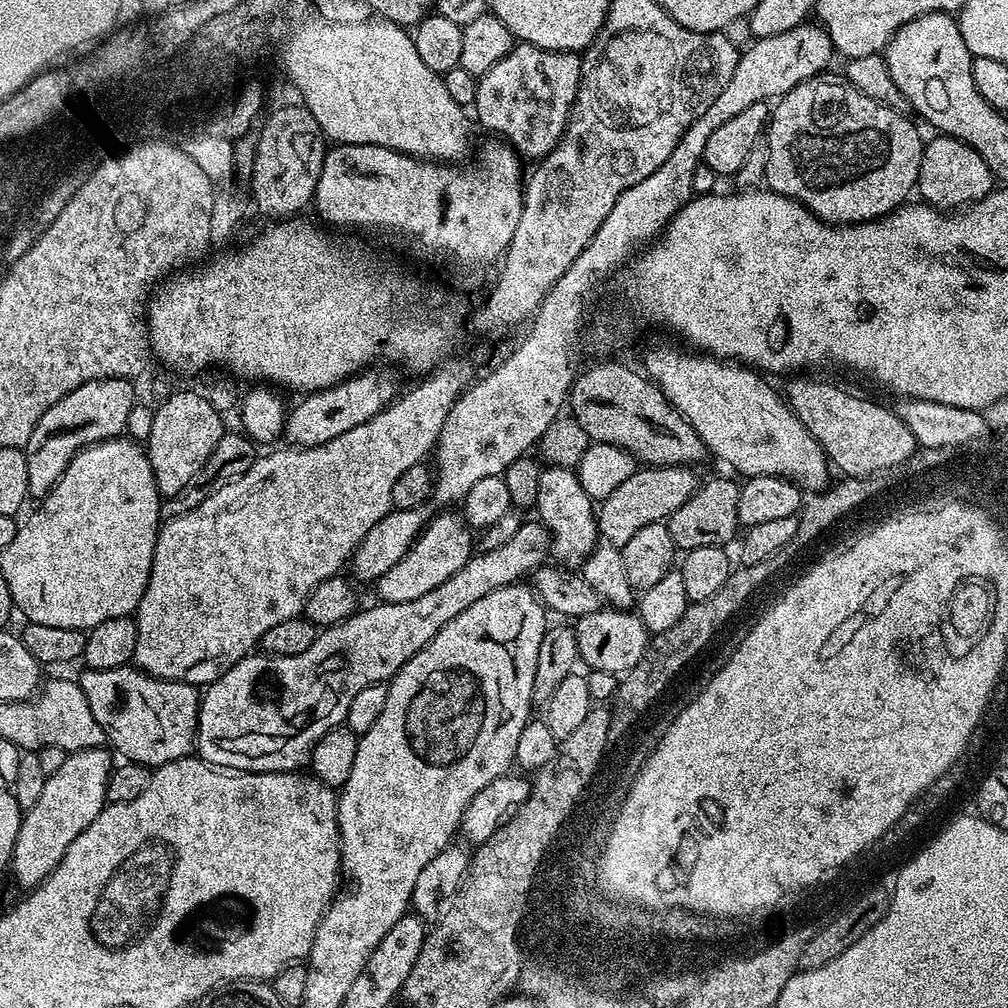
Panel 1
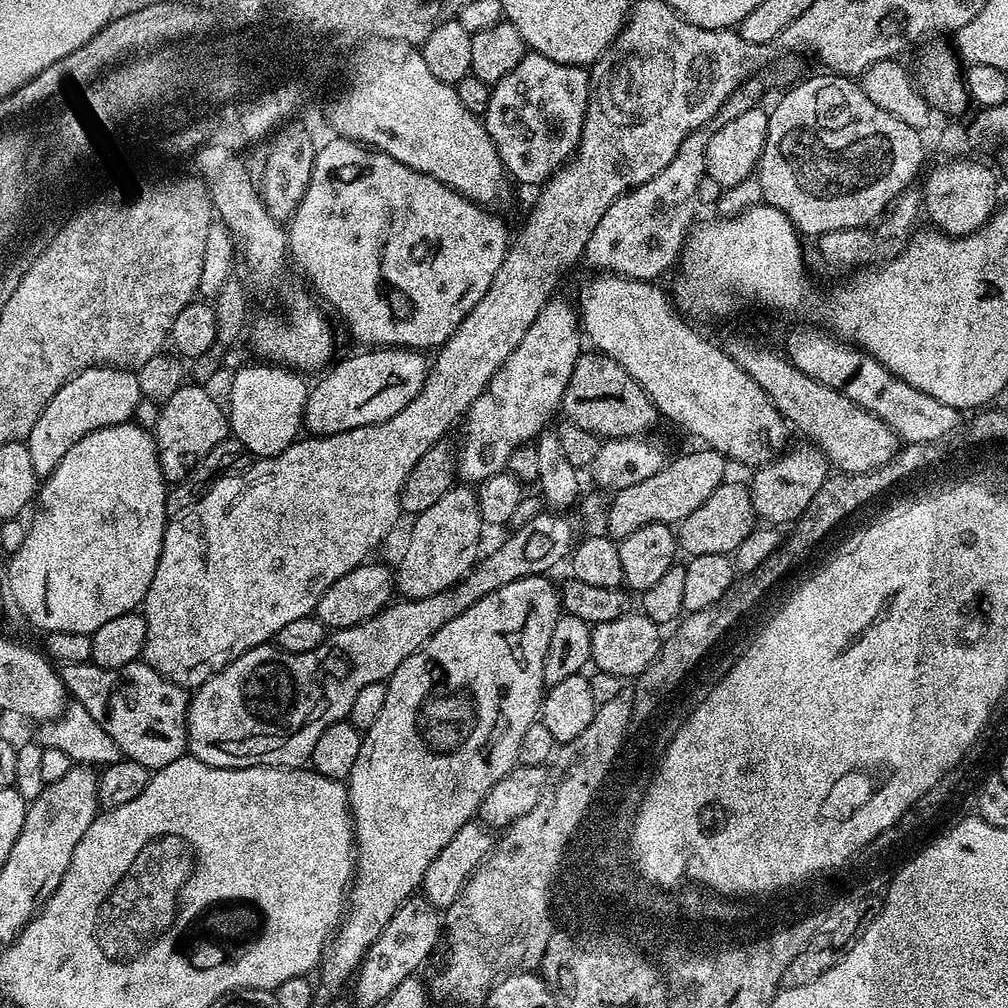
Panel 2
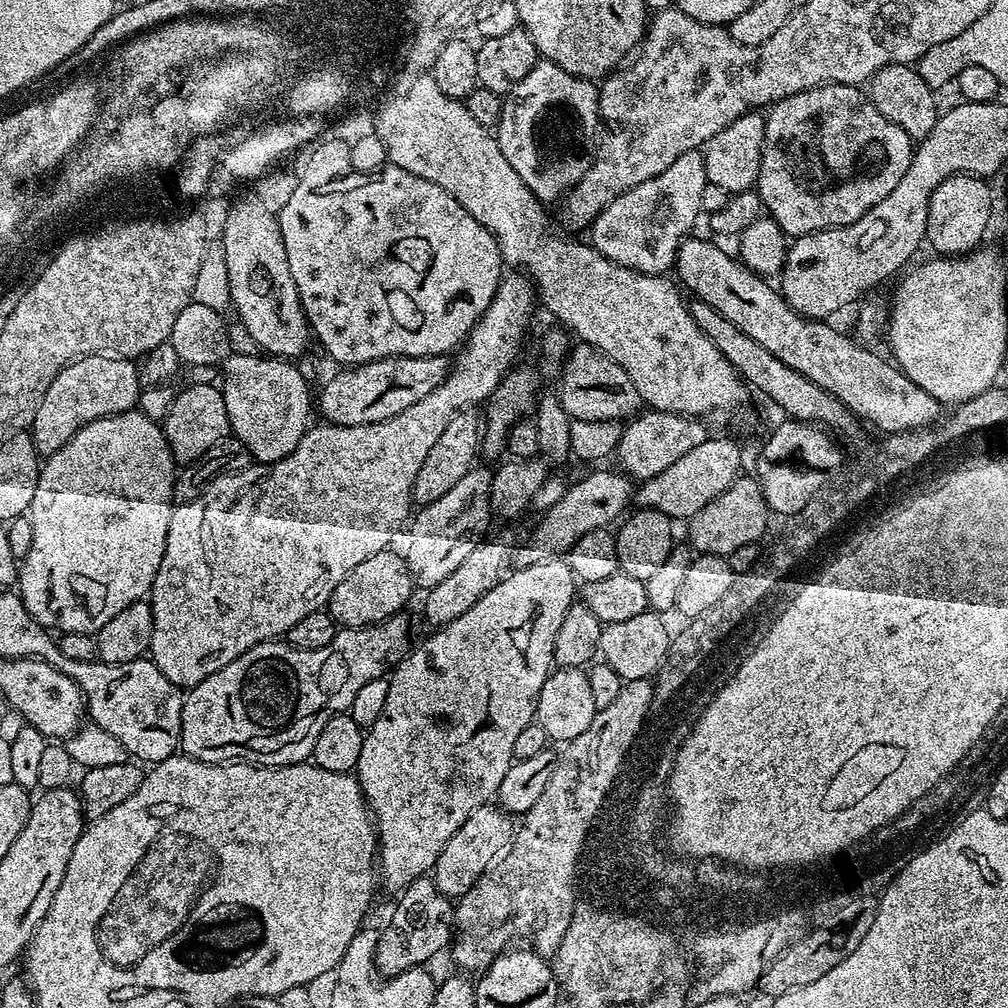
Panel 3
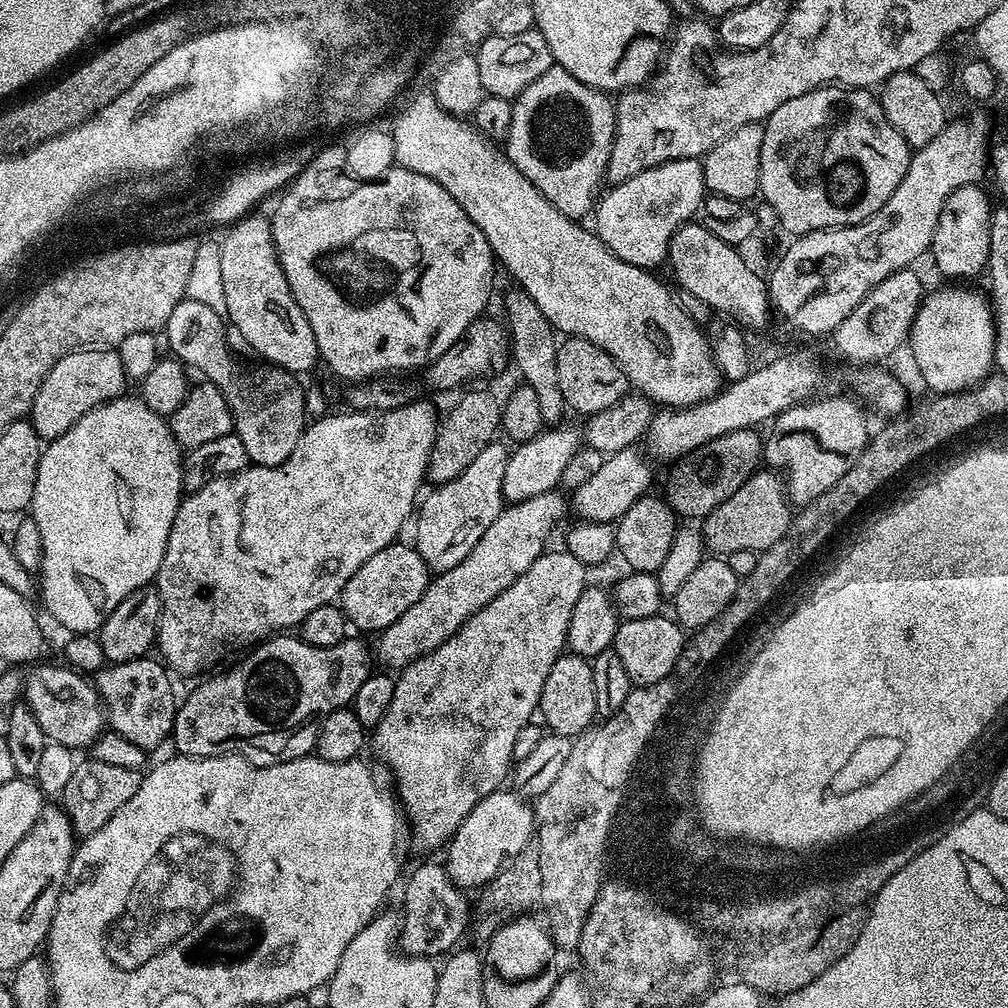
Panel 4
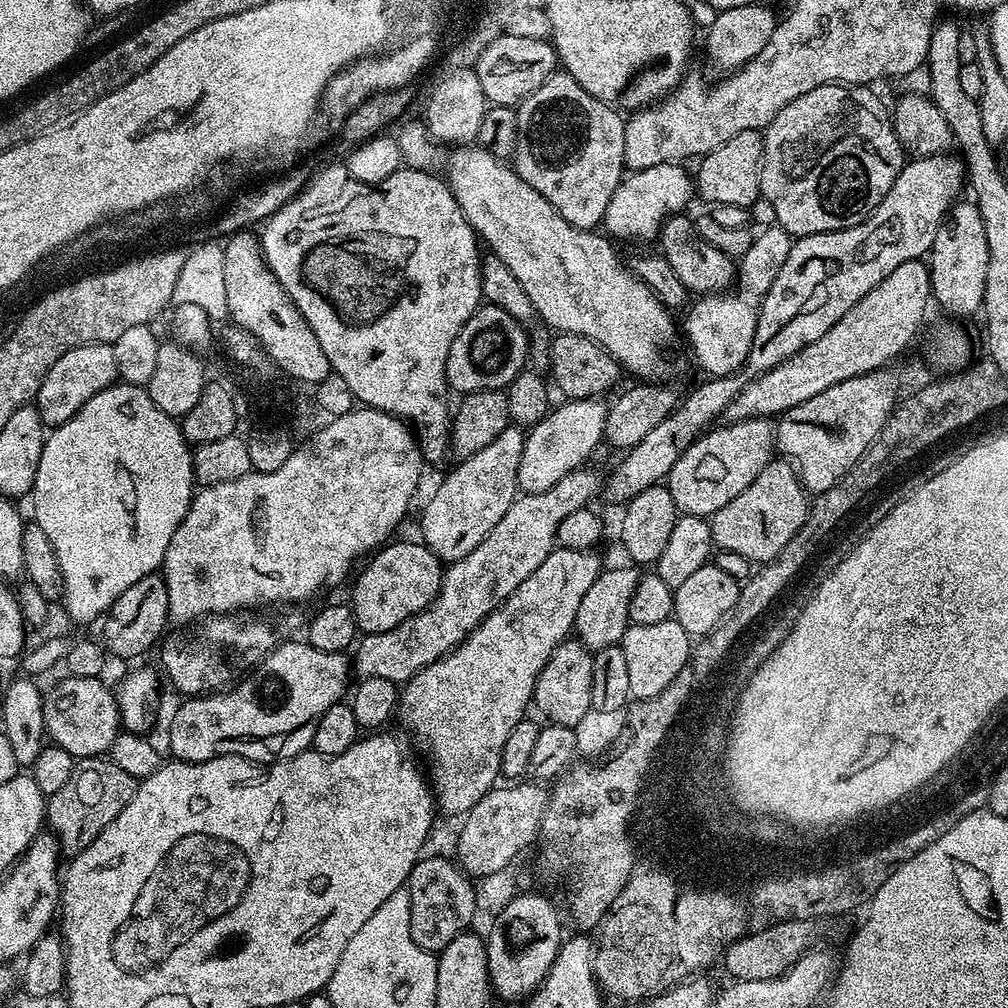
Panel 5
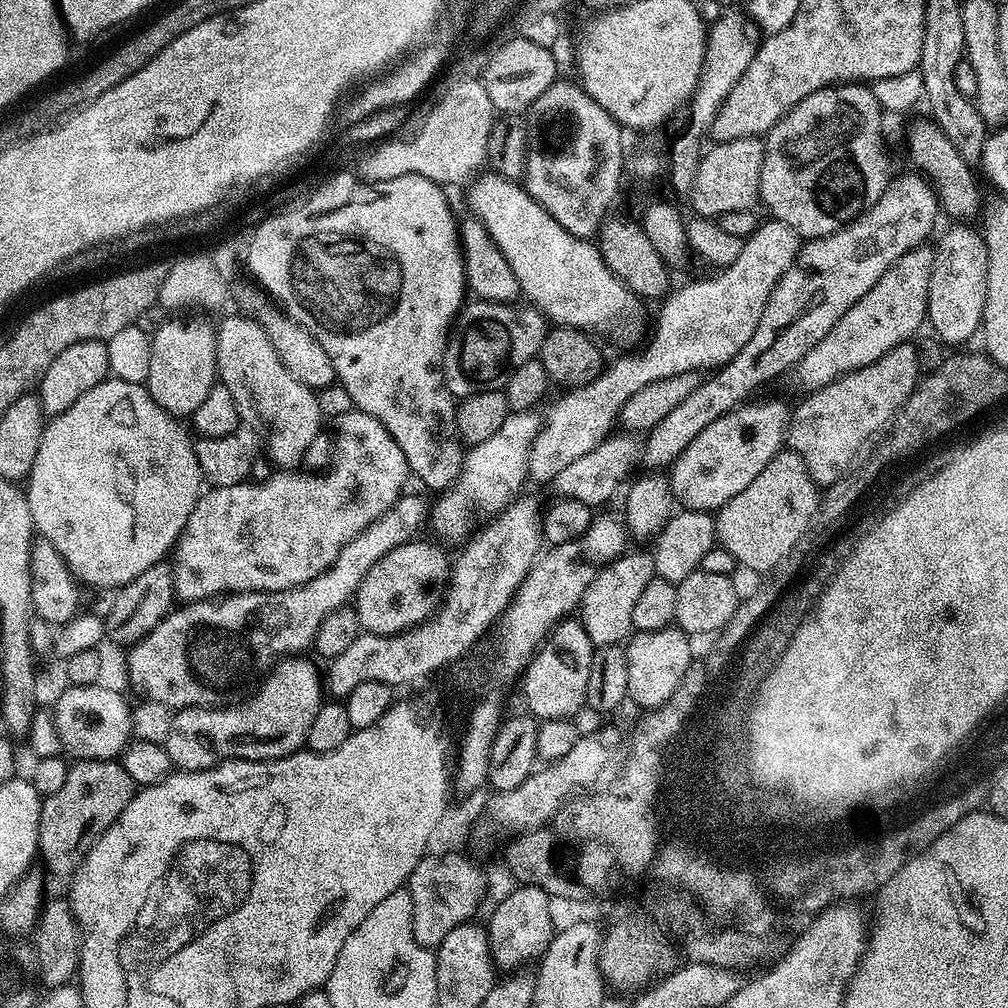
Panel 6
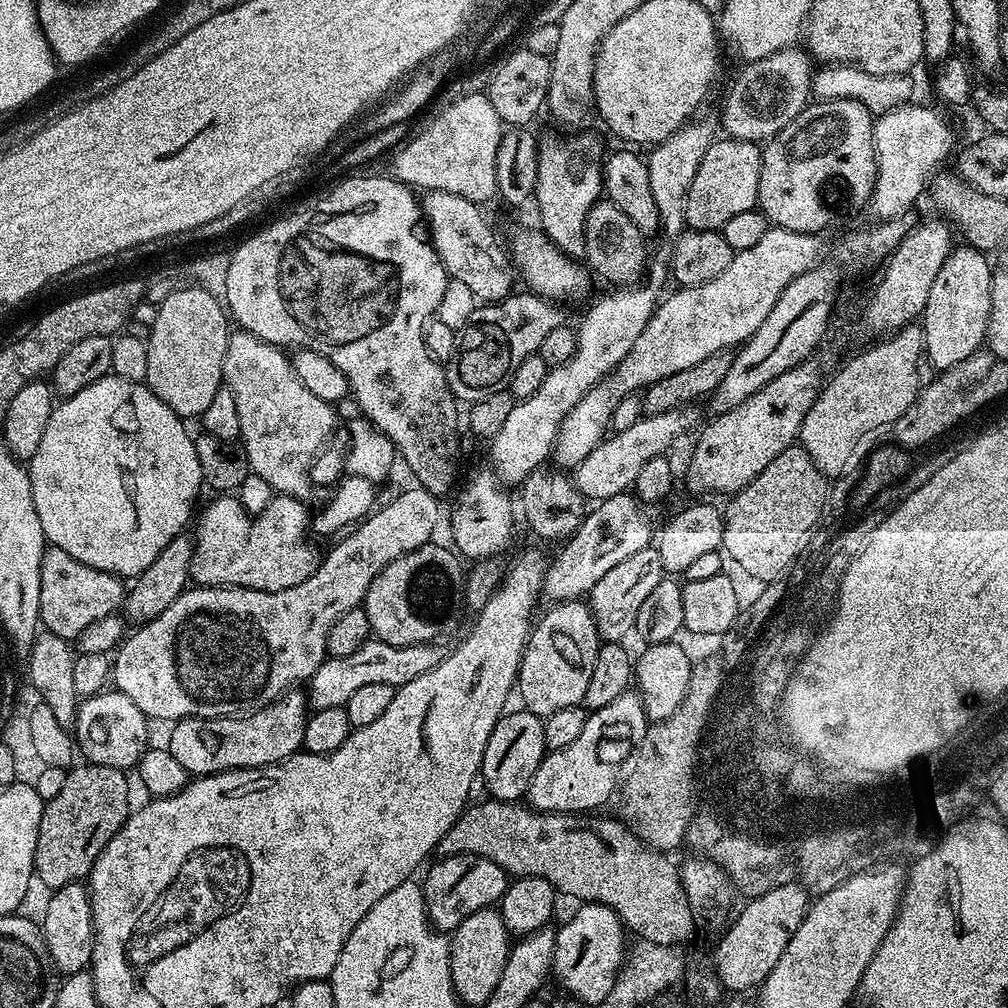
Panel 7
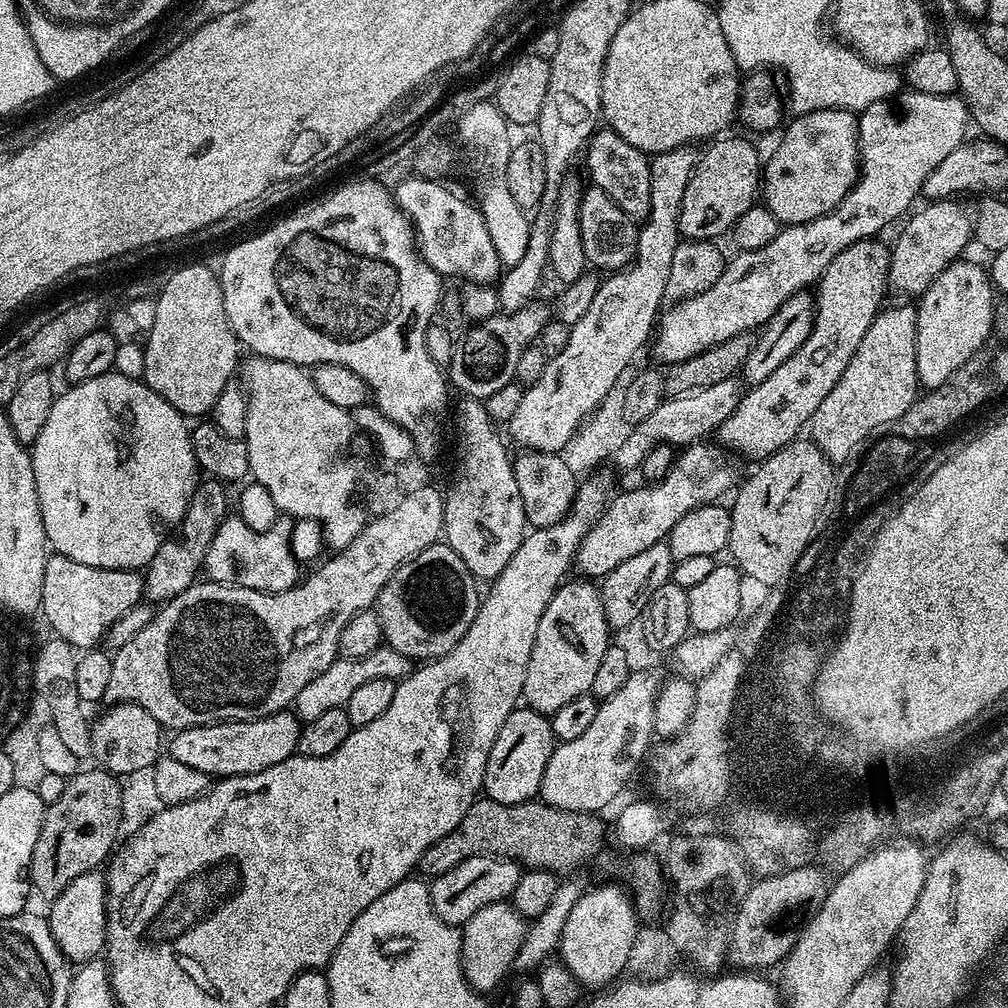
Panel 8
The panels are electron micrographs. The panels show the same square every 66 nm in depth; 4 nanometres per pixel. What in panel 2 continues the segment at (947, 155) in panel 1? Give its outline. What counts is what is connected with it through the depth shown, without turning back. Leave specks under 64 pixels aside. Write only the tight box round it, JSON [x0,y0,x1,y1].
[922,158,998,236]

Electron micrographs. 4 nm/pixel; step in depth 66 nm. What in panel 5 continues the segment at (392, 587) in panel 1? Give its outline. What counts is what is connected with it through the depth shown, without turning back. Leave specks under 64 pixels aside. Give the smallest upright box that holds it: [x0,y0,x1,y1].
[420,426,525,562]

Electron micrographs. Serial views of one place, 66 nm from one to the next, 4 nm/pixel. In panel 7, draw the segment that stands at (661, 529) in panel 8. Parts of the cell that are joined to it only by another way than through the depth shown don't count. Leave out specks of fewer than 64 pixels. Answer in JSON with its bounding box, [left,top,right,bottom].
[544,491,654,602]

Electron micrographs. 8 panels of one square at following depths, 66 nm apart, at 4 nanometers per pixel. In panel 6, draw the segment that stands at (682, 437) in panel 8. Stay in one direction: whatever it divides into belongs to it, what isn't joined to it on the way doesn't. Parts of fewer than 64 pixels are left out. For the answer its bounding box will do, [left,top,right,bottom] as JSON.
[550,434,642,506]

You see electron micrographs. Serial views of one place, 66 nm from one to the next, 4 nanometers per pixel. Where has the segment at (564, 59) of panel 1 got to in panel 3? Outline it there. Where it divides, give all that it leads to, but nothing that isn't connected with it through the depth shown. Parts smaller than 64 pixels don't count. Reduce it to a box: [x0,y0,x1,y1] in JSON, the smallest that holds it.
[494,59,601,202]

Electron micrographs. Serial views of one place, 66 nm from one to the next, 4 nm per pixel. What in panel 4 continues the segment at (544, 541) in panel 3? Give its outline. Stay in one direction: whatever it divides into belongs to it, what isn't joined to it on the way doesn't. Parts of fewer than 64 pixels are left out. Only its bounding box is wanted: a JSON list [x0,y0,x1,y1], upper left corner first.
[570,447,652,524]

